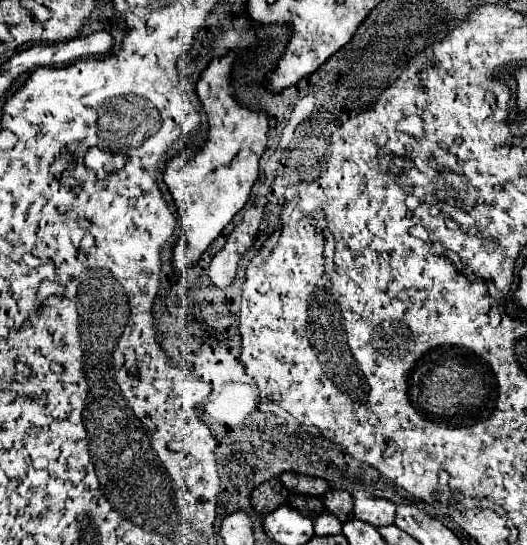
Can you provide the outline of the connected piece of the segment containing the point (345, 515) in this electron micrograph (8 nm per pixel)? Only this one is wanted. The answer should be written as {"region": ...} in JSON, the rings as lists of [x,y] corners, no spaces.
{"region":[[[328,490],[324,494],[324,504],[328,512],[332,512],[340,522],[348,522],[354,518],[354,498],[344,490]]]}

